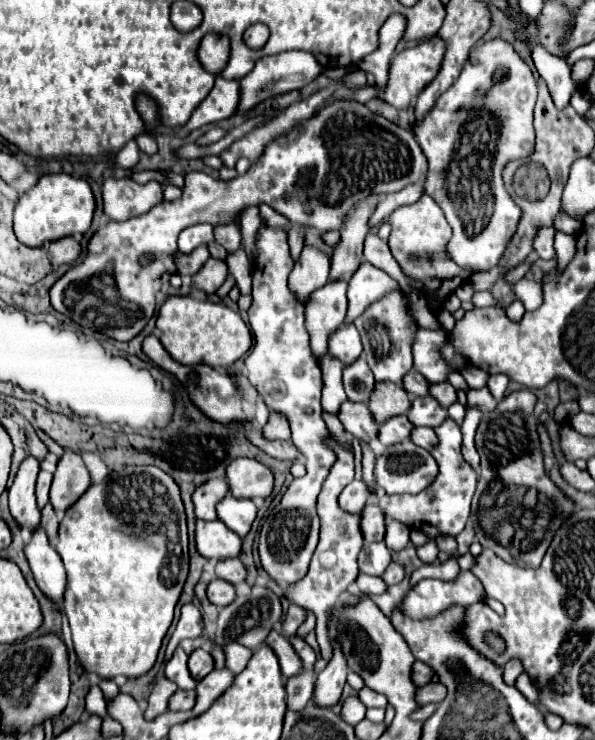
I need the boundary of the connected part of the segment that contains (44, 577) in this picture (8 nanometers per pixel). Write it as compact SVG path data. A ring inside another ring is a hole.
M36 528L36 532L30 534L30 542L24 546L24 552L40 590L58 606L62 606L62 596L66 588L64 564L56 548L50 546L48 536L42 532L42 528Z

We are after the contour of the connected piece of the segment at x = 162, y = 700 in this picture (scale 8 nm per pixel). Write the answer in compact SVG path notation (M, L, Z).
M160 678L160 680L154 684L154 688L152 688L150 696L148 696L148 706L146 706L144 716L146 716L148 720L154 720L156 716L168 712L168 700L170 700L170 696L172 696L176 690L178 690L176 684L172 684L172 682L166 680L166 678Z

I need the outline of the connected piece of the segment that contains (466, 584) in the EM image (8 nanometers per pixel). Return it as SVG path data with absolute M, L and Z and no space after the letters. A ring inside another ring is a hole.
M460 572L456 580L444 582L426 578L420 580L398 604L404 616L412 620L432 620L452 606L472 606L484 598L484 588L472 572Z

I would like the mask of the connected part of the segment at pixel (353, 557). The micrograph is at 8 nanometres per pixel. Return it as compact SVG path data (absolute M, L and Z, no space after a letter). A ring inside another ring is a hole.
M330 438L328 444L334 448L338 460L332 466L328 478L322 486L322 492L318 496L318 516L320 516L322 528L320 528L320 542L318 542L318 548L312 556L310 570L300 582L286 586L286 590L272 580L268 582L268 588L274 590L278 596L286 596L288 600L296 602L298 606L304 606L310 612L314 612L314 616L316 616L316 638L318 638L320 652L322 652L324 660L330 660L330 656L332 656L332 644L330 644L330 634L328 634L328 620L332 616L332 608L342 600L342 596L348 592L348 588L356 582L356 578L360 574L356 560L358 560L358 552L360 552L362 542L364 542L362 532L360 532L360 514L344 512L338 506L340 492L354 479L354 456L344 446L340 446L334 438Z

